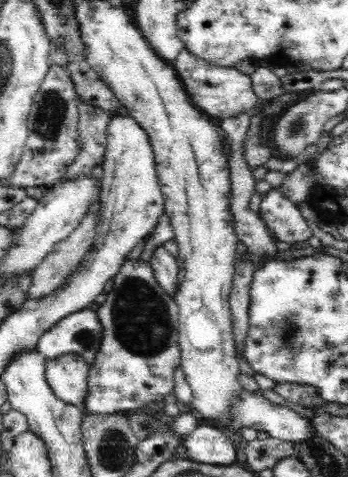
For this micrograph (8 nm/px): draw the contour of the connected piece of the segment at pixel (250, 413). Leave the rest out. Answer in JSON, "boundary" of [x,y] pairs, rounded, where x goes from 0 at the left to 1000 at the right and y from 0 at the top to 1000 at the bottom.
{"boundary":[[[698,816],[670,845],[670,876],[693,881],[695,895],[767,906],[779,918],[799,918],[842,933],[902,916],[897,881],[868,874],[830,851],[807,851],[767,839],[741,824]]]}

